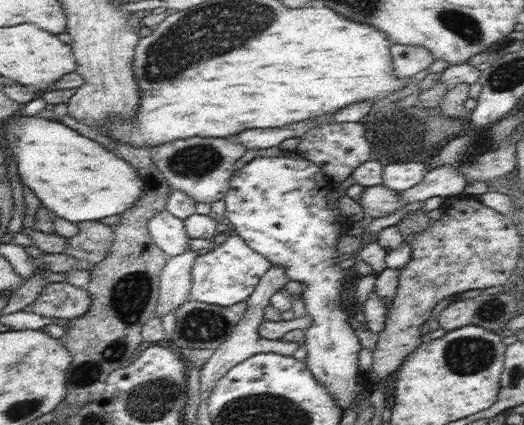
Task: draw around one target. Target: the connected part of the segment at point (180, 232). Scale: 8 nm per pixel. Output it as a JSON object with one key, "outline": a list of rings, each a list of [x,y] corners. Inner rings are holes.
{"outline":[[[167,209],[158,212],[148,220],[148,229],[151,238],[155,241],[155,244],[161,248],[167,261],[169,258],[183,254],[189,250],[187,242],[189,242],[191,238],[184,227],[184,220],[173,216]]]}

